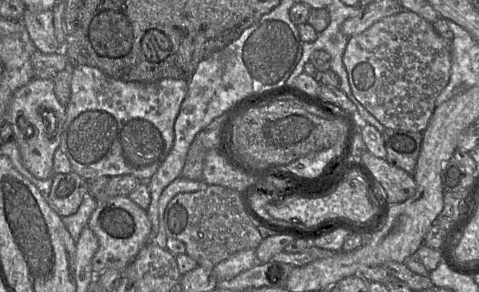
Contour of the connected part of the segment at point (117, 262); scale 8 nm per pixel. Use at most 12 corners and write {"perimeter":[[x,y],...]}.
{"perimeter":[[128,196],[100,201],[87,226],[94,274],[125,269],[151,222]]}

